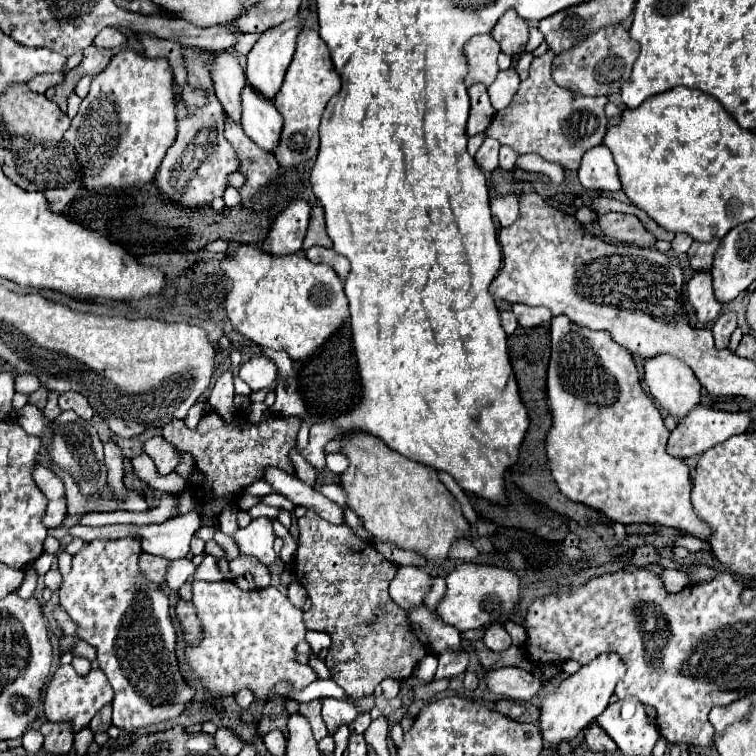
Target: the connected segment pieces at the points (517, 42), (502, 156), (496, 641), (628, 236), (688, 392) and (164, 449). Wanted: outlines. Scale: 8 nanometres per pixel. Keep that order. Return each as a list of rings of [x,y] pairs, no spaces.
[[[509,9],[503,13],[503,17],[497,21],[497,25],[491,31],[491,37],[501,45],[501,51],[507,55],[517,55],[525,49],[529,27],[525,19],[517,15],[515,9]]]
[[[503,145],[501,151],[499,151],[499,165],[501,165],[501,169],[505,169],[505,171],[513,169],[517,157],[519,157],[519,155],[517,155],[511,147],[505,147],[505,145]]]
[[[491,625],[491,627],[487,627],[485,635],[483,635],[483,641],[485,641],[485,645],[491,651],[505,651],[505,649],[511,647],[511,637],[505,631],[503,625]]]
[[[625,213],[601,215],[599,227],[603,229],[605,239],[609,239],[609,241],[633,243],[639,247],[653,247],[655,245],[655,235],[649,233],[635,215],[625,215]]]
[[[667,353],[645,359],[645,383],[657,403],[677,421],[699,403],[701,385],[687,363]]]
[[[155,435],[143,441],[143,451],[153,459],[159,475],[169,475],[179,463],[179,455],[171,443],[167,443],[161,435]]]

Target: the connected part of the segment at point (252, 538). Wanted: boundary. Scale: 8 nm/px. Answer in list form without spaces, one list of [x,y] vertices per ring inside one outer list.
[[[267,517],[253,519],[251,525],[247,525],[245,529],[239,529],[237,535],[233,535],[233,539],[243,555],[257,557],[265,565],[271,565],[277,561],[277,553],[273,551],[275,533],[273,533],[271,519]]]

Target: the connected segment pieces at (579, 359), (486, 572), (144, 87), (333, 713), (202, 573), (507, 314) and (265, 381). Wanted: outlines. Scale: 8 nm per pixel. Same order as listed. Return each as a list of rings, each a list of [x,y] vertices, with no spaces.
[[[557,315],[551,319],[551,333],[553,333],[553,341],[551,341],[551,361],[549,361],[549,375],[547,375],[547,395],[549,395],[549,411],[553,413],[553,427],[547,435],[545,441],[545,449],[547,449],[547,457],[549,457],[549,465],[551,465],[551,473],[553,479],[557,481],[559,489],[577,503],[583,503],[587,507],[597,509],[599,513],[607,515],[613,523],[623,523],[623,525],[631,525],[631,523],[647,523],[647,525],[661,525],[661,527],[679,527],[703,541],[709,541],[711,537],[711,529],[709,525],[705,525],[693,509],[691,503],[691,489],[693,489],[693,479],[691,479],[691,469],[689,465],[667,453],[667,439],[669,439],[669,431],[665,427],[665,421],[659,413],[659,409],[655,407],[655,403],[647,397],[647,393],[641,387],[639,381],[639,373],[635,367],[635,359],[629,353],[629,349],[621,347],[619,343],[615,343],[609,333],[605,331],[591,331],[587,327],[581,327],[577,323],[573,323],[569,317],[565,315]]]
[[[461,563],[457,565],[447,577],[447,591],[437,605],[437,613],[443,617],[445,623],[457,627],[459,631],[479,629],[483,625],[493,623],[505,613],[513,613],[519,601],[521,583],[511,569],[485,565],[485,563]]]
[[[131,49],[119,51],[105,71],[101,71],[93,83],[89,95],[81,101],[79,113],[73,117],[71,127],[63,135],[75,147],[81,163],[83,179],[81,185],[87,189],[105,187],[143,187],[153,181],[167,149],[175,143],[177,119],[175,119],[175,97],[173,97],[173,71],[167,59],[149,59]]]
[[[323,699],[323,721],[327,723],[329,735],[335,735],[337,729],[341,725],[351,725],[359,715],[363,715],[365,711],[347,703],[347,701],[337,701],[337,699]]]
[[[207,555],[203,559],[203,563],[197,567],[197,571],[193,575],[193,581],[199,581],[199,579],[203,579],[203,581],[219,581],[219,579],[223,579],[223,573],[219,571],[217,559],[213,555]]]
[[[503,311],[501,313],[501,323],[503,323],[503,329],[505,329],[507,335],[513,335],[513,331],[519,327],[517,317],[515,317],[513,311]]]
[[[254,355],[239,369],[239,377],[253,389],[271,387],[277,379],[277,367],[266,355]]]

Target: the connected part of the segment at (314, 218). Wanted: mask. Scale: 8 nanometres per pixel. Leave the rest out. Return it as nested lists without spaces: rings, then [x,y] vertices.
[[[313,205],[311,209],[311,219],[309,219],[309,229],[307,235],[303,239],[303,249],[307,251],[313,245],[321,245],[321,247],[331,247],[331,239],[327,237],[325,231],[325,219],[323,219],[323,209],[321,205]]]

